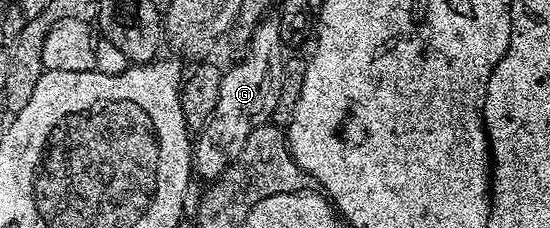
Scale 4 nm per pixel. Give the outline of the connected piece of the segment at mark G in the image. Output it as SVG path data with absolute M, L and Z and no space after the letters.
M264 20L253 31L246 55L233 63L230 70L223 71L222 86L218 90L218 106L214 106L211 118L199 129L194 140L192 166L195 175L201 176L204 182L217 180L222 170L230 167L238 154L242 154L246 138L250 138L258 126L271 121L272 111L276 109L281 97L276 88L285 87L282 51L284 45L281 42L279 23Z

